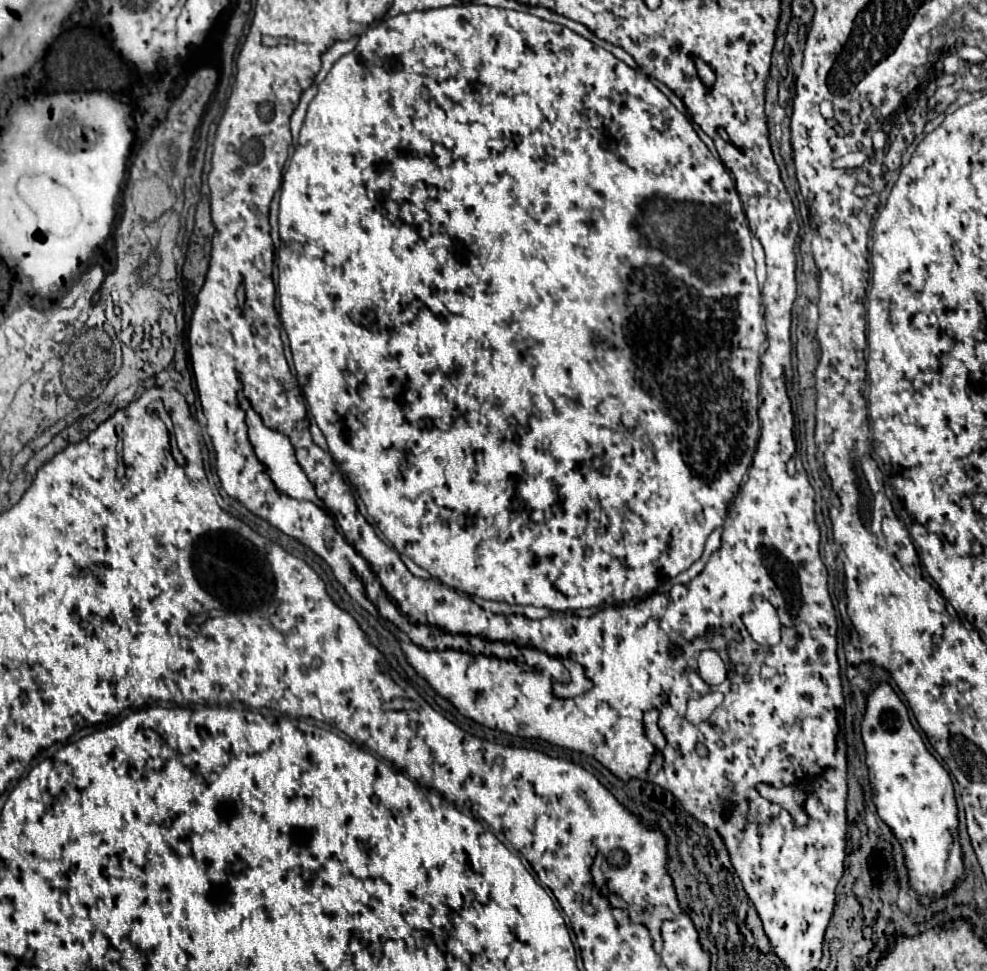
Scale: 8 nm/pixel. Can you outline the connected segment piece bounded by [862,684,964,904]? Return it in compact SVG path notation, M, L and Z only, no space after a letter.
M888 684L878 686L868 696L862 738L868 752L866 762L870 768L870 784L878 816L892 828L904 846L910 882L920 892L922 902L928 904L944 890L950 890L964 874L956 834L958 816L952 780L940 762L926 750L922 736L910 722L906 706Z

